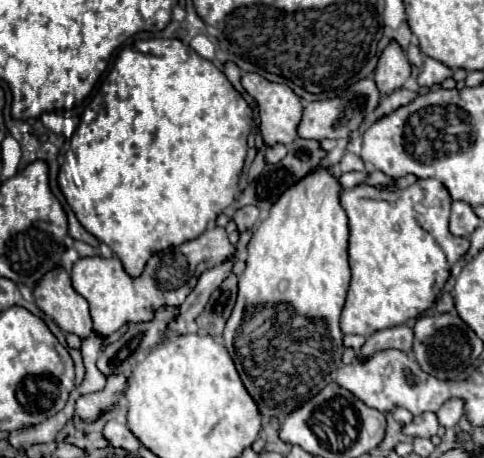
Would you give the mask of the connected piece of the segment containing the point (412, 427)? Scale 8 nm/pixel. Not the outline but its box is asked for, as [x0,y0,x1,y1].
[401,412,439,438]

